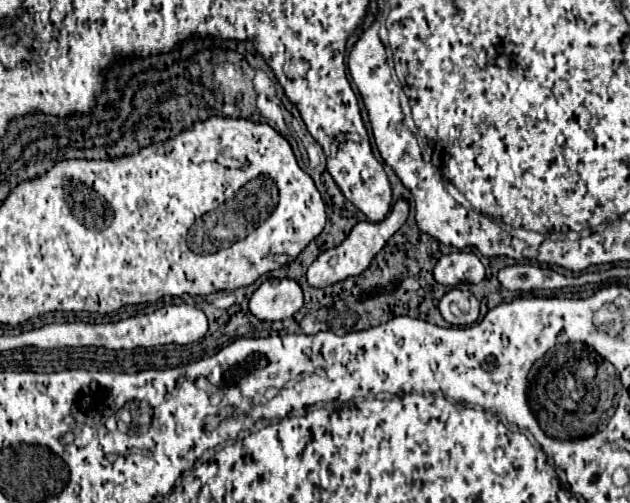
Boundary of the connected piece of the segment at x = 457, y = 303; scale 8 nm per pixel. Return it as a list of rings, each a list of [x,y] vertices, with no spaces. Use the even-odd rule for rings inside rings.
[[[450,289],[440,301],[442,317],[452,325],[472,325],[480,315],[478,299],[466,289]]]

